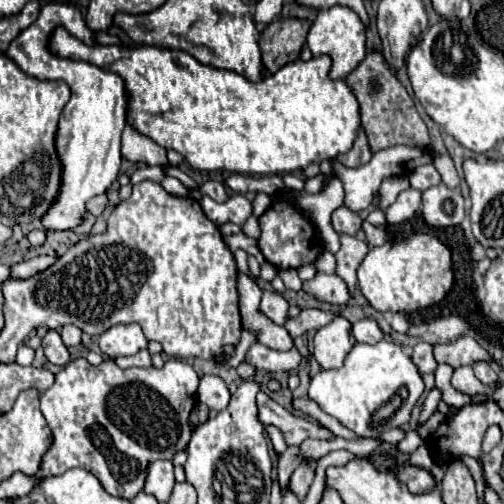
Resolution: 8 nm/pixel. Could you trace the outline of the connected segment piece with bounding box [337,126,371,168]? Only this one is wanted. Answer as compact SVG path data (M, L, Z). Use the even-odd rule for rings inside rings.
M359 126L359 130L357 130L353 148L351 148L349 152L345 152L345 154L339 154L337 160L339 160L341 164L349 166L349 168L361 166L361 164L365 164L367 160L371 160L371 146L369 146L369 142L367 142L367 136L365 136L365 128L363 128L363 126Z

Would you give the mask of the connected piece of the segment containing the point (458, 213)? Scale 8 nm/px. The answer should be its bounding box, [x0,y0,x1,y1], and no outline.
[423,184,465,228]

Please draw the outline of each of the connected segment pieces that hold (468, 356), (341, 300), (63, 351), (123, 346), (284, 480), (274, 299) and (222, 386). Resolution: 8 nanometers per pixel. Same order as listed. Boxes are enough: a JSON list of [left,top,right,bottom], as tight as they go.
[[433,336,496,368],[303,272,351,306],[43,330,69,366],[99,324,147,358],[277,446,301,496],[261,292,289,326],[197,374,229,412]]

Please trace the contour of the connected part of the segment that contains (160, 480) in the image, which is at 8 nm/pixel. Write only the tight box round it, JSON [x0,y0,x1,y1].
[143,460,173,502]

